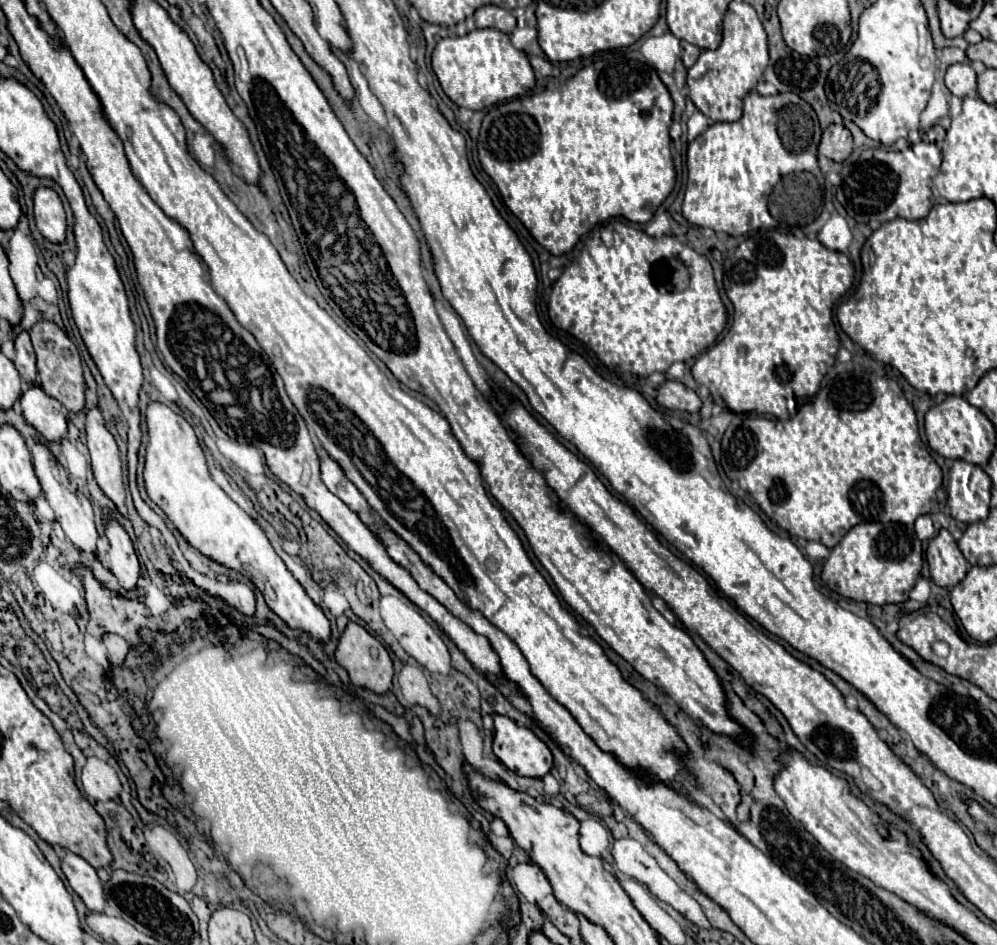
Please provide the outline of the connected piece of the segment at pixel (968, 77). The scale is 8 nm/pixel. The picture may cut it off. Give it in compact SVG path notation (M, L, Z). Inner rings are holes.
M968 63L950 65L946 71L946 87L956 97L966 97L976 89L976 73Z

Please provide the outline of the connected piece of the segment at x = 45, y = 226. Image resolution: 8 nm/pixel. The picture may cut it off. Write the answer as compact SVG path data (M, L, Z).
M38 187L34 191L34 217L40 233L48 241L62 243L66 239L66 215L54 189Z

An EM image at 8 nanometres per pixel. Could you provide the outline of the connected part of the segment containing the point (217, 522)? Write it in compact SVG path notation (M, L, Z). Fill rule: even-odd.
M152 401L146 409L148 445L144 463L144 483L148 497L166 513L166 517L178 527L182 537L202 551L206 557L222 563L230 569L244 573L264 595L268 607L292 629L304 629L316 641L330 637L330 621L322 609L308 597L302 585L286 569L284 561L276 555L266 533L254 523L254 519L238 507L210 477L204 451L196 439L192 425L166 407Z

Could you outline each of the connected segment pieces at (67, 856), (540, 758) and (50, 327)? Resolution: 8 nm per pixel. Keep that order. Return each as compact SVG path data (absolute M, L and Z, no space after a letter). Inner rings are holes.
M64 849L62 857L62 871L74 889L74 893L84 901L84 905L90 911L102 911L106 905L104 893L102 893L102 883L90 863L86 863L82 857L78 857L72 851Z
M494 715L494 753L496 757L516 775L522 777L546 777L552 769L552 753L550 749L526 727L518 727L512 719L504 715Z
M38 321L30 329L30 339L36 351L36 381L44 387L44 391L50 397L56 397L68 413L78 413L84 407L84 377L82 377L82 365L80 365L80 355L76 345L70 341L70 337L58 329L54 321Z

